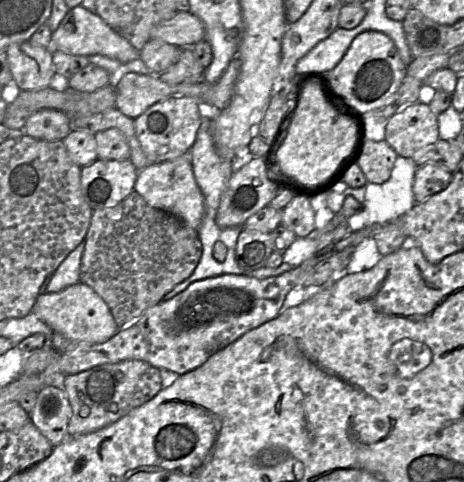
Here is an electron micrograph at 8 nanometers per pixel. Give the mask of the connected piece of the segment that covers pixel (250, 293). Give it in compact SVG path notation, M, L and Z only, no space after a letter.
M366 227L360 231L352 232L340 241L330 244L314 253L309 259L298 267L284 272L278 276L258 279L235 274L225 274L209 277L191 283L185 290L171 300L160 301L158 304L146 309L135 321L121 328L108 341L100 344L75 344L68 351L59 354L59 372L64 375L78 374L93 367L112 364L125 360L142 360L160 369L185 374L204 364L213 354L224 349L246 332L277 317L287 294L299 284L302 284L309 272L320 262L342 252L348 247L356 247L365 238L373 236L377 227Z

